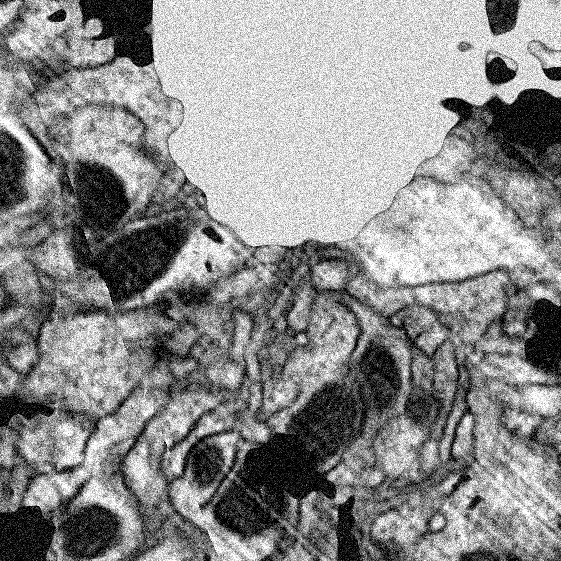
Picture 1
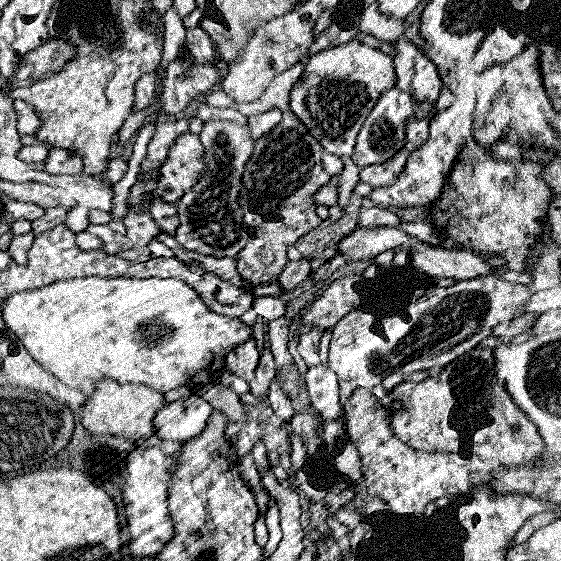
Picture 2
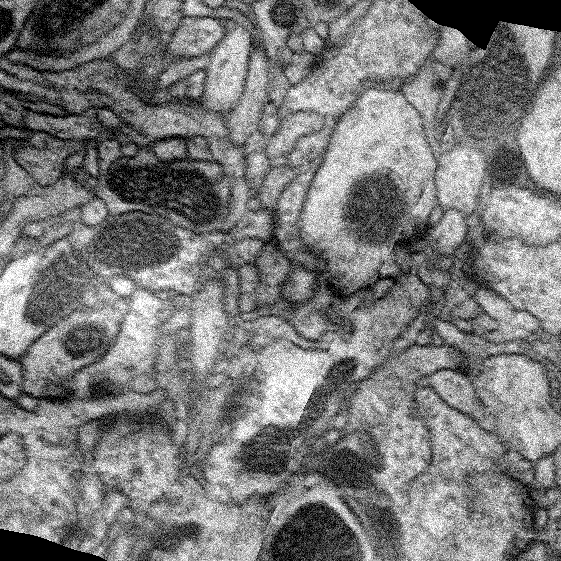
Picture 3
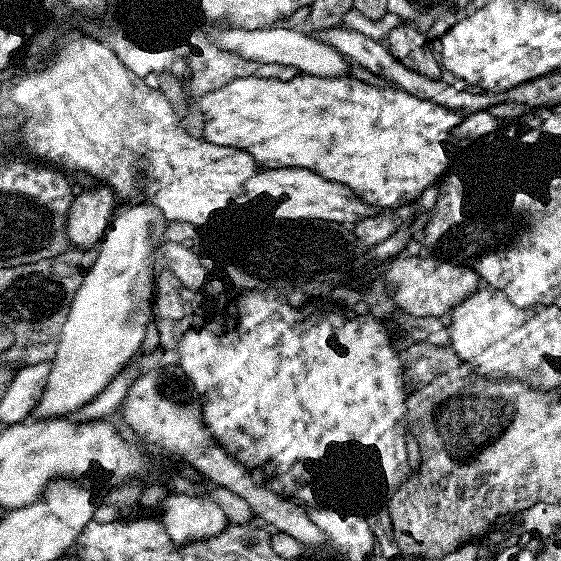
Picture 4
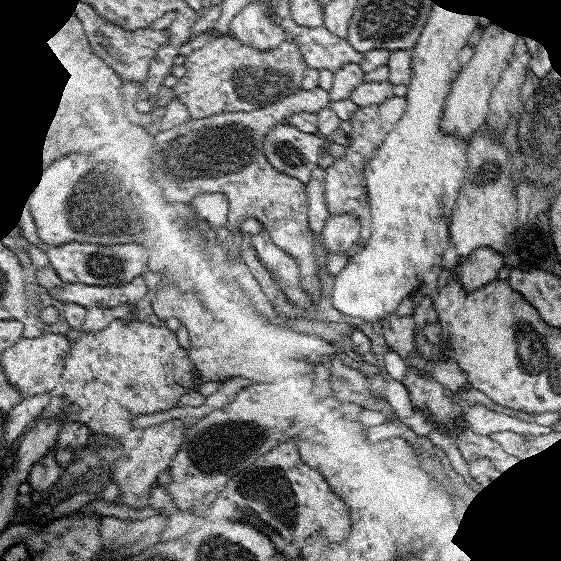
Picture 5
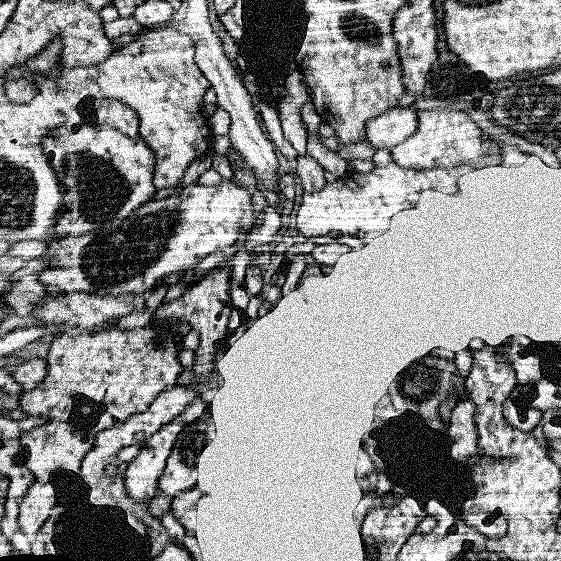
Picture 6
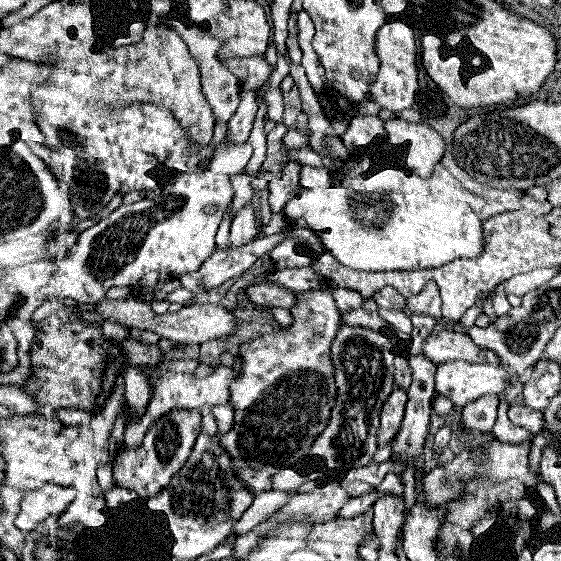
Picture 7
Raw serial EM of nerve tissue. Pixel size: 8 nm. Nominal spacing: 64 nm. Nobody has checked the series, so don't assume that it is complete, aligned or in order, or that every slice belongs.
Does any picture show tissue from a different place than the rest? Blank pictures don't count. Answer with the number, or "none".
4

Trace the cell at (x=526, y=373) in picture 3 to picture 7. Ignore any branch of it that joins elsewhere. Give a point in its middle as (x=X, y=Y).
(x=241, y=25)

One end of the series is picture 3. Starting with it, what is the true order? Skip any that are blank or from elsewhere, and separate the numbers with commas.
3, 7, 2, 1, 6, 5

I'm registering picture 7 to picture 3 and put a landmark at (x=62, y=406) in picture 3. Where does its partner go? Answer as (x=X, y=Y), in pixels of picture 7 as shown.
(x=108, y=445)

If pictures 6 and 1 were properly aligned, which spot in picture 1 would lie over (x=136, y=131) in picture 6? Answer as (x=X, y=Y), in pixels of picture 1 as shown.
(x=137, y=141)

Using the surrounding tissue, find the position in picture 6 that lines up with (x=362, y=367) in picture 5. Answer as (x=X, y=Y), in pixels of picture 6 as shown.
(x=267, y=168)

